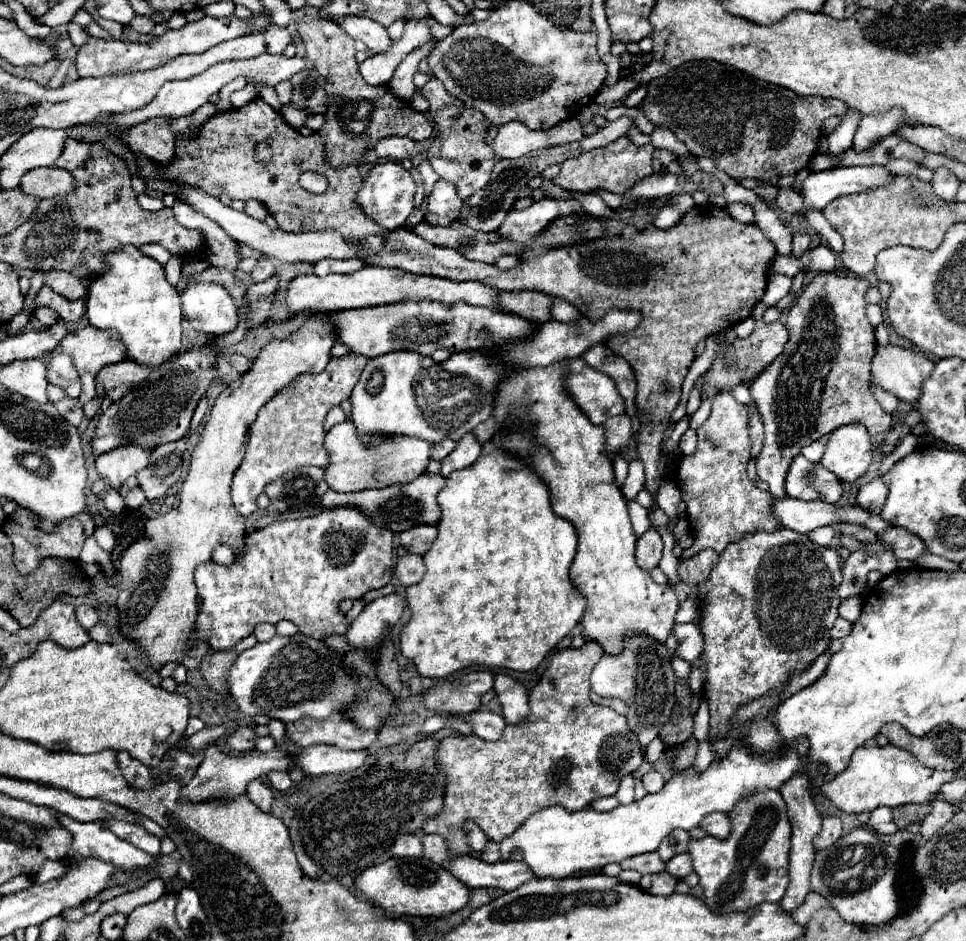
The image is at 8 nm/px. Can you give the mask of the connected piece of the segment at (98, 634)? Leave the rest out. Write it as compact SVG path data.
M96 625L96 627L88 629L88 635L92 637L92 641L98 641L98 643L108 643L110 641L106 625Z

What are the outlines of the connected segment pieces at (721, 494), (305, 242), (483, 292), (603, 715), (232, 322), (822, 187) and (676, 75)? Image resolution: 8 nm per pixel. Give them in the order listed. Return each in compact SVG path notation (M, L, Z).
M720 391L712 401L710 417L698 429L696 453L692 457L680 457L674 475L688 509L690 533L694 537L694 545L682 555L684 559L708 547L720 553L746 533L774 531L780 527L780 523L772 519L772 495L758 489L746 475L750 447L746 405L738 403L730 393Z
M172 183L176 191L180 191L184 195L184 201L188 205L192 205L196 211L204 213L206 217L214 219L230 237L234 237L238 243L244 243L252 249L258 249L262 253L266 253L268 257L280 259L280 261L306 261L306 263L316 263L320 259L352 259L358 257L358 247L352 247L352 243L344 243L344 239L340 239L340 235L336 235L336 231L314 231L314 233L304 233L304 235L292 235L280 229L270 229L264 221L252 219L242 211L234 211L228 205L224 205L220 199L212 197L212 195L204 195L198 191L198 187L188 187L188 185L178 185Z
M366 265L360 271L352 275L328 275L328 277L316 277L316 275L300 275L290 283L290 289L286 291L286 303L292 309L292 313L308 309L308 307L320 307L326 311L344 311L344 309L366 309L366 307L378 307L378 305L392 305L400 301L438 301L448 307L462 301L476 307L490 307L494 311L506 311L496 303L496 293L500 289L478 283L478 281L452 281L444 277L434 275L412 275L402 269L384 269L384 267L372 267Z
M586 641L580 649L574 649L574 647L568 647L560 653L556 653L548 665L548 669L544 671L540 683L530 691L530 715L528 719L518 725L507 725L504 733L498 741L484 741L476 735L470 735L470 737L464 737L464 735L456 735L456 737L446 737L438 743L438 749L436 749L436 763L440 765L440 769L446 773L446 789L444 789L444 805L440 809L440 813L436 817L430 817L426 819L424 823L424 831L428 833L438 833L438 835L444 835L446 837L446 844L448 845L448 851L452 854L461 855L469 854L472 851L466 834L463 832L464 823L466 821L474 821L480 825L480 829L490 837L490 839L504 839L508 835L512 835L512 831L516 831L516 827L520 827L520 823L524 823L524 819L528 819L528 815L544 809L544 807L552 807L552 805L562 805L562 807L568 807L570 811L578 811L578 809L584 809L588 807L592 801L600 799L600 797L608 797L608 795L616 795L618 791L618 785L622 781L622 777L634 773L642 761L644 761L644 755L640 751L640 745L636 743L636 735L632 735L628 723L626 723L626 717L614 713L610 707L602 707L602 705L594 705L588 697L590 693L590 673L592 669L596 667L596 663L600 661L602 657L602 647L596 643L596 641Z
M188 283L182 291L182 315L206 335L222 335L236 327L236 303L218 283Z
M872 165L872 167L840 167L820 173L810 173L804 181L804 211L800 213L806 219L808 209L824 209L830 201L840 195L860 193L866 189L878 189L886 183L892 183L896 173L888 167Z
M690 61L666 75L650 81L646 99L640 111L656 125L670 129L696 157L708 157L716 167L724 169L734 179L760 179L776 187L792 187L796 173L808 167L820 139L820 125L832 115L844 115L846 103L840 99L800 97L790 89L758 81L734 67L718 61Z

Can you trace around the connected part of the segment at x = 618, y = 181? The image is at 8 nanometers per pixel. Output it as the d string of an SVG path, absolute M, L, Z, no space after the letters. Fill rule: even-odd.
M622 135L616 141L608 143L606 147L592 149L588 153L582 153L582 155L576 155L576 157L570 157L568 161L564 161L558 183L564 189L578 191L578 193L592 191L596 187L606 189L610 193L626 193L634 183L656 173L654 165L652 165L652 153L654 153L654 145L640 147L640 145L634 145L626 135Z

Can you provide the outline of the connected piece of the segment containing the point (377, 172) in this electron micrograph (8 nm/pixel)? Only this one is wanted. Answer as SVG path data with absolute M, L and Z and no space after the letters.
M386 161L386 163L378 163L372 165L362 187L360 187L360 195L358 195L358 203L364 207L364 213L374 219L376 223L388 227L390 231L396 227L402 227L408 219L408 215L414 209L414 191L416 191L416 183L412 179L412 175L398 163Z

